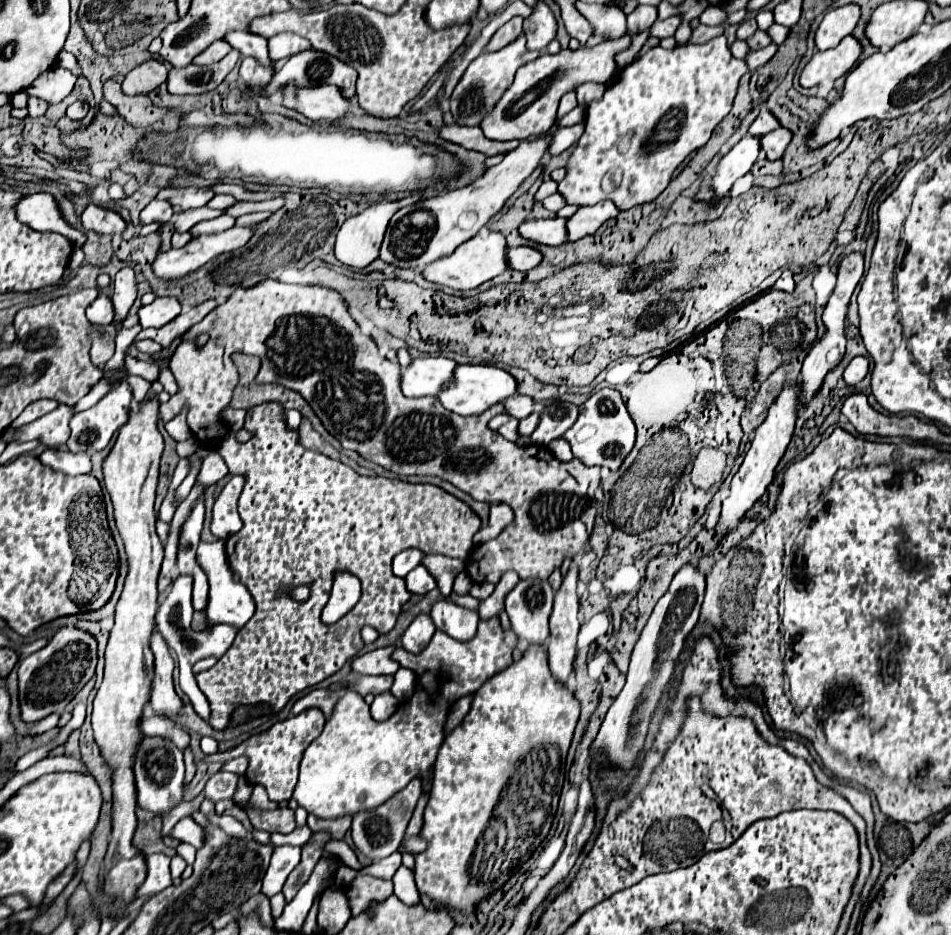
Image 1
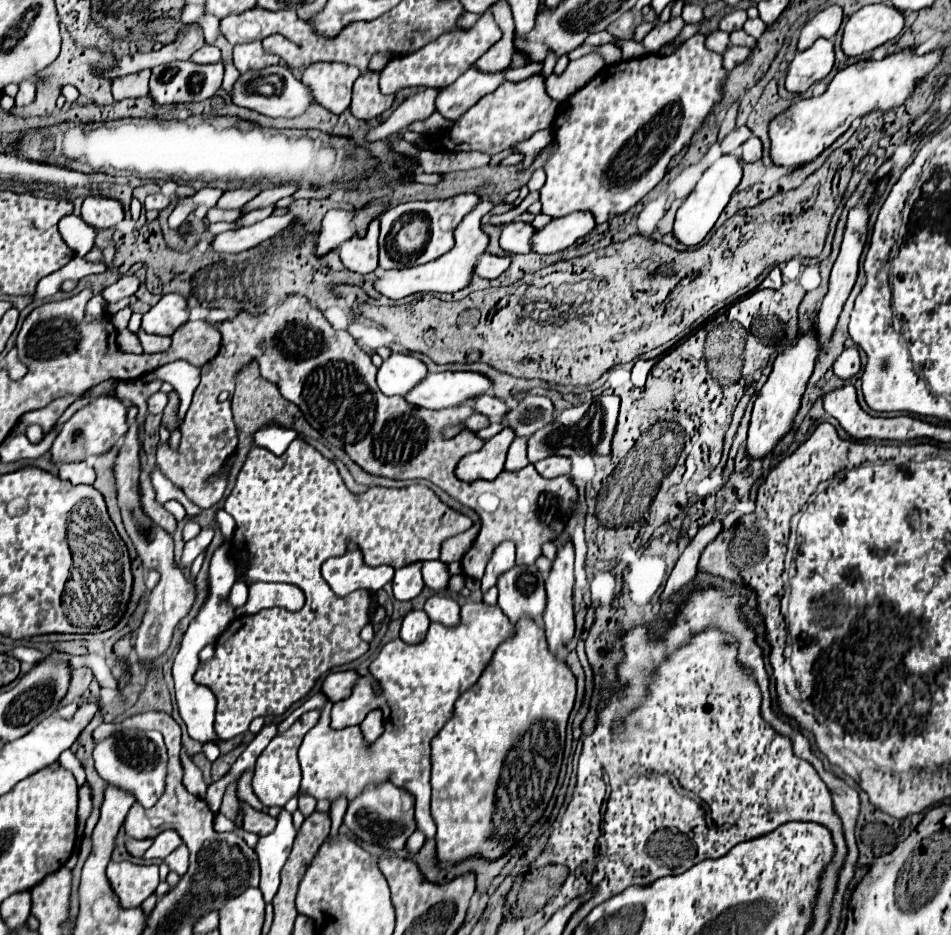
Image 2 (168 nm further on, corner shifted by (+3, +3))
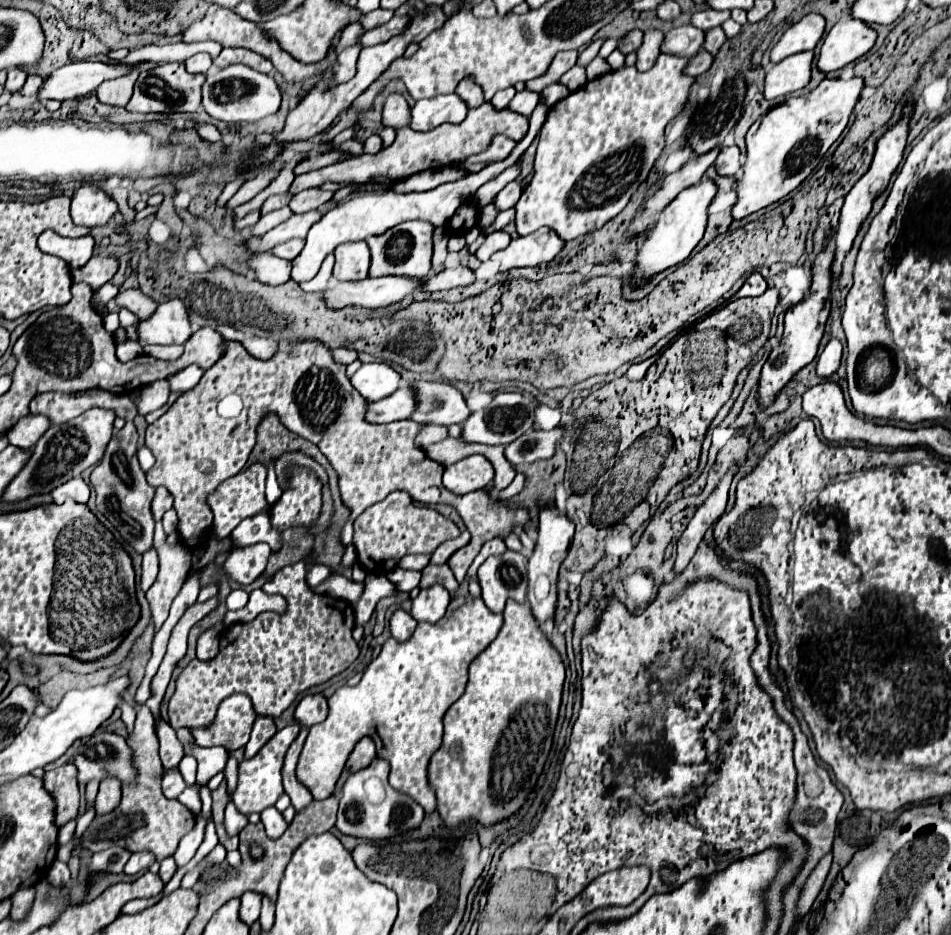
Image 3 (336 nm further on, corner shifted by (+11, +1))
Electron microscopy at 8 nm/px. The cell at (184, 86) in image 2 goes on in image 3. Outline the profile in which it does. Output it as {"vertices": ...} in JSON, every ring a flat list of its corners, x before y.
{"vertices":[[168,62,168,64,152,68,152,70,142,70,140,78,136,80,134,94,132,94,130,102,126,104,126,110,128,112,140,112,140,114,196,112,198,106,200,106,200,86,202,86,202,82,204,82,204,74,188,74,182,62]]}

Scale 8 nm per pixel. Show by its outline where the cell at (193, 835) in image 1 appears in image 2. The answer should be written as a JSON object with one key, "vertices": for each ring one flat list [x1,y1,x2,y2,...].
{"vertices":[[164,830,164,832,160,832,156,836,154,844,146,850,144,858,148,858,148,860,152,860,152,858,166,858,172,850,176,850,182,844,184,842,182,842,180,834,176,834,176,830]]}

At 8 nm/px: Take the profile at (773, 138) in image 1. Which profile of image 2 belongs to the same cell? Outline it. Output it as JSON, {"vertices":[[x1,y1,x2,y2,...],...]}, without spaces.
{"vertices":[[752,136,750,140,746,140,742,144,742,160,744,162,756,162,760,158,762,158,762,142,760,142,760,138]]}

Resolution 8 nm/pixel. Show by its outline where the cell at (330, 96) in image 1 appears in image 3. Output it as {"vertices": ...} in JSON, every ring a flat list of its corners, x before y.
{"vertices":[[232,64,226,68,210,70,202,84,202,110,222,122,256,122,280,108,280,90,272,76,260,74,244,64]]}

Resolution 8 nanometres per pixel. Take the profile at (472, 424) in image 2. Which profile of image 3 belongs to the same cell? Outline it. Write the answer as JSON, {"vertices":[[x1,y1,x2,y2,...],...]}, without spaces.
{"vertices":[[424,426,418,432,418,436,416,436,414,442,416,442,418,448,426,448,426,446,430,446,434,442,444,440,446,436,448,436,448,428,442,428,442,426]]}

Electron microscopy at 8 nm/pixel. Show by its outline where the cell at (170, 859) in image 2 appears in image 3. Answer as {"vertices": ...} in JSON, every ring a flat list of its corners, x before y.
{"vertices":[[196,816,196,826,194,826,194,828,180,840,180,846,178,846,176,854,174,854,174,860,176,860,178,866,184,866,184,864,188,864,188,862,192,860,192,856,196,854,198,846,200,846,202,840,204,840,206,824,208,824,206,818]]}

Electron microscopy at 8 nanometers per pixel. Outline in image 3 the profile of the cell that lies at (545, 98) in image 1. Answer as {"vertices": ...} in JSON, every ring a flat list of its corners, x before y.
{"vertices":[[488,102,488,104,482,104,478,108,472,108,468,112,466,120,462,124,456,124,456,126,444,124,444,126,438,126,436,130,430,130,430,132,414,132,408,128,398,128,396,140,392,146,380,150,378,154,362,154,362,156,344,160,344,162,336,162,336,164,320,168,320,170,300,174,294,178,294,182,290,186,290,194,298,194,306,188,314,188,314,186,320,186,324,182,368,182,374,176,386,176,392,180,402,180,402,178,408,178,416,172,422,172,422,170,460,164,468,156,486,150,492,136,496,136,496,134,504,134,504,136,512,138,514,142,520,142,526,136,526,132,528,132,528,118,526,116,510,112,508,108,496,112,492,108,492,104]]}

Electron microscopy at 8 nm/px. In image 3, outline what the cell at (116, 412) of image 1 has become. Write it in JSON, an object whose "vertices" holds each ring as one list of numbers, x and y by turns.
{"vertices":[[92,408,84,414,80,414,78,418,68,420,66,424,50,426,46,430,44,438,40,438,40,442,36,442,24,468,6,486,2,500,4,502,20,502,34,494,48,494,54,488,62,486,64,482,78,478,86,468,94,466,102,458,102,454,112,438,114,418,116,418,116,414,112,410]]}

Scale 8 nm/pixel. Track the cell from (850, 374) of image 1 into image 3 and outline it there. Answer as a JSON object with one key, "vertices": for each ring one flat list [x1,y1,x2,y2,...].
{"vertices":[[832,338,826,348,822,350,822,354,818,356,818,364,816,364,816,374,820,378,830,378,838,366,840,366,840,358,842,358,842,344,838,338]]}

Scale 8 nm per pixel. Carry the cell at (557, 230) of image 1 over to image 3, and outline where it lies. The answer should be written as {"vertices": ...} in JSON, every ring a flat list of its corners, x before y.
{"vertices":[[504,230,494,232,494,234,490,234,490,236,484,240,484,244,476,250,474,256,476,256,480,262,484,262,484,260,488,260,494,252,502,250,504,246,508,246,508,242,510,242,510,236,508,236]]}

